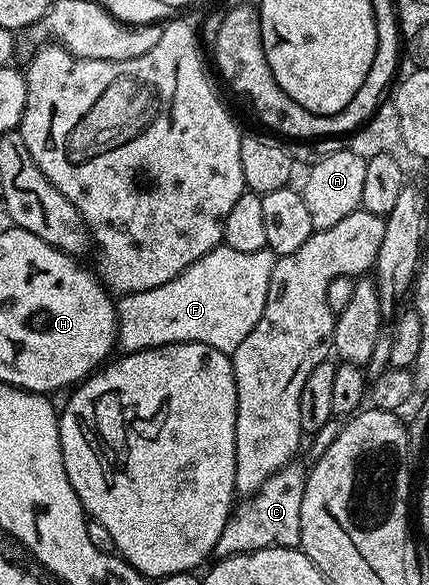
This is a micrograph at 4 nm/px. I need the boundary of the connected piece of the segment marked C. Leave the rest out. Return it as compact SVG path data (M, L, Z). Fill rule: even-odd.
M290 461L286 467L280 467L275 474L267 477L267 481L254 495L242 498L233 508L227 525L223 525L223 533L219 533L219 541L215 541L213 555L217 559L226 559L232 555L242 555L248 551L258 551L268 547L301 546L301 510L303 509L303 489L305 488L306 468L300 467L297 461Z

